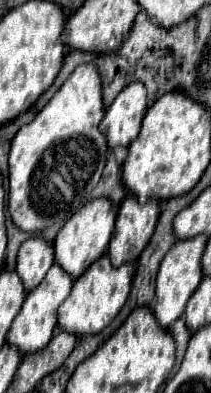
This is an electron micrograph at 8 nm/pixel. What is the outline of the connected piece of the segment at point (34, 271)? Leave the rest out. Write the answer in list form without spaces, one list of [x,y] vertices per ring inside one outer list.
[[[33,236],[21,244],[17,256],[17,274],[27,292],[43,280],[53,262],[53,244],[49,244],[43,236]]]

